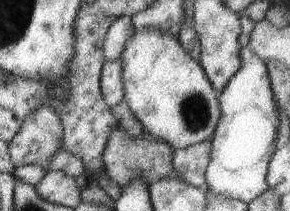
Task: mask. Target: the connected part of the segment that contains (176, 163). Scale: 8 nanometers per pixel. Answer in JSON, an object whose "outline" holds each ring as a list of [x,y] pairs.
{"outline":[[[212,138],[203,143],[191,145],[185,149],[173,149],[172,167],[179,179],[207,192],[205,187],[205,169],[209,165]]]}

